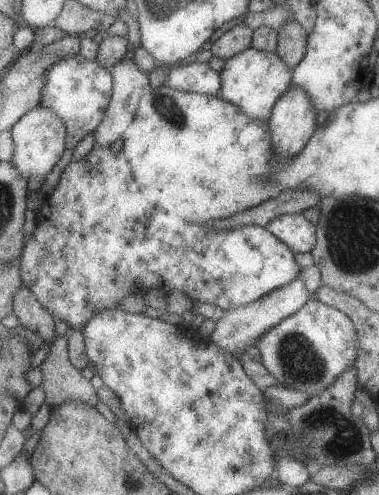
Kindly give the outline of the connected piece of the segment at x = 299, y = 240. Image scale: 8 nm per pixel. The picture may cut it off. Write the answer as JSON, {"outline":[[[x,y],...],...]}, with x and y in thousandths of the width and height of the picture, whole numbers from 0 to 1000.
{"outline":[[[794,430],[734,432],[699,461],[776,513],[818,509],[828,499],[834,461]]]}

